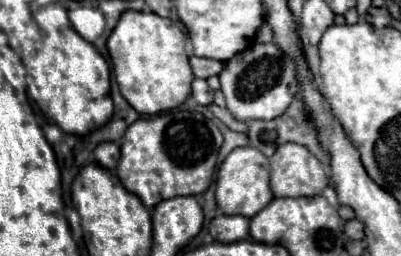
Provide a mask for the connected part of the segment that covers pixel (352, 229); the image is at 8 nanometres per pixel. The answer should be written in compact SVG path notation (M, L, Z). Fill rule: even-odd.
M348 220L344 226L344 234L348 240L362 240L364 238L364 228L358 220Z

